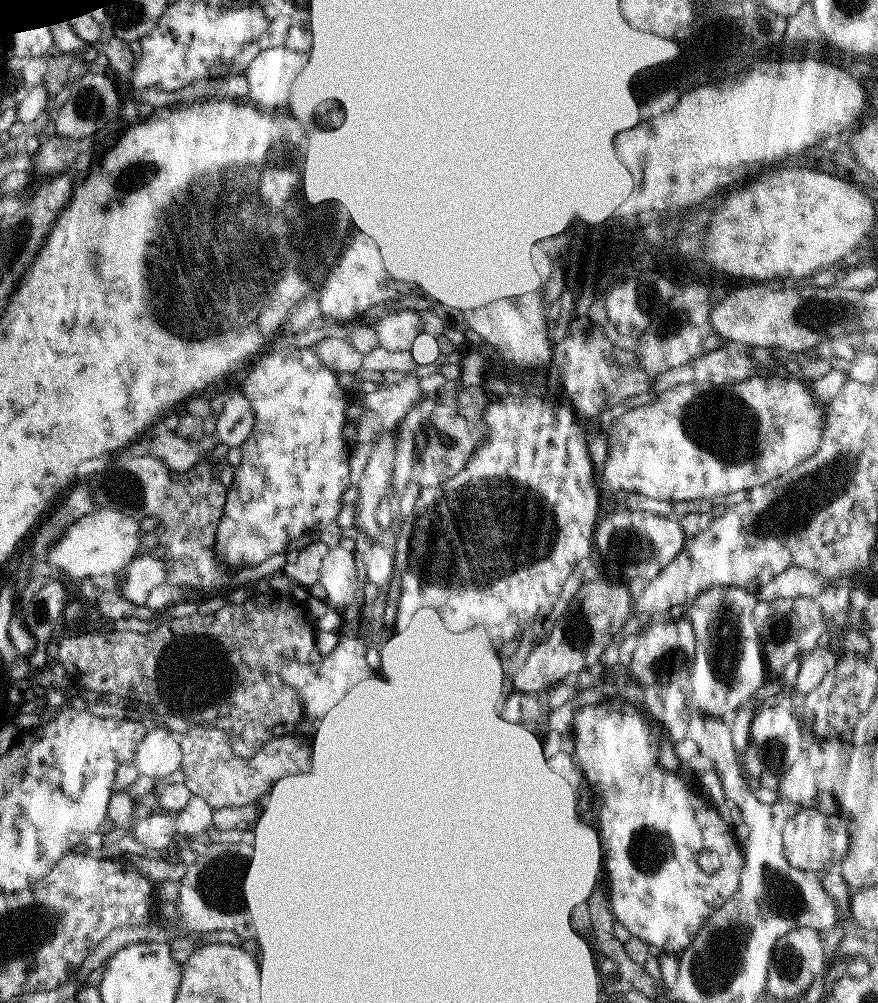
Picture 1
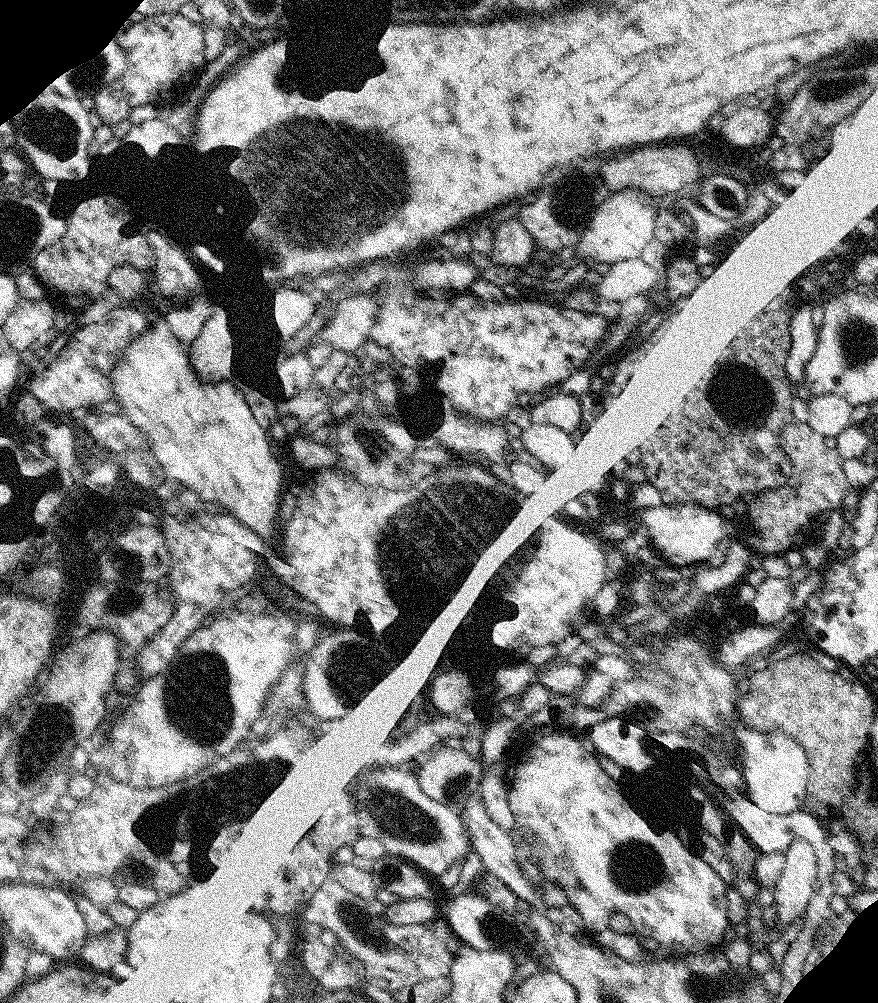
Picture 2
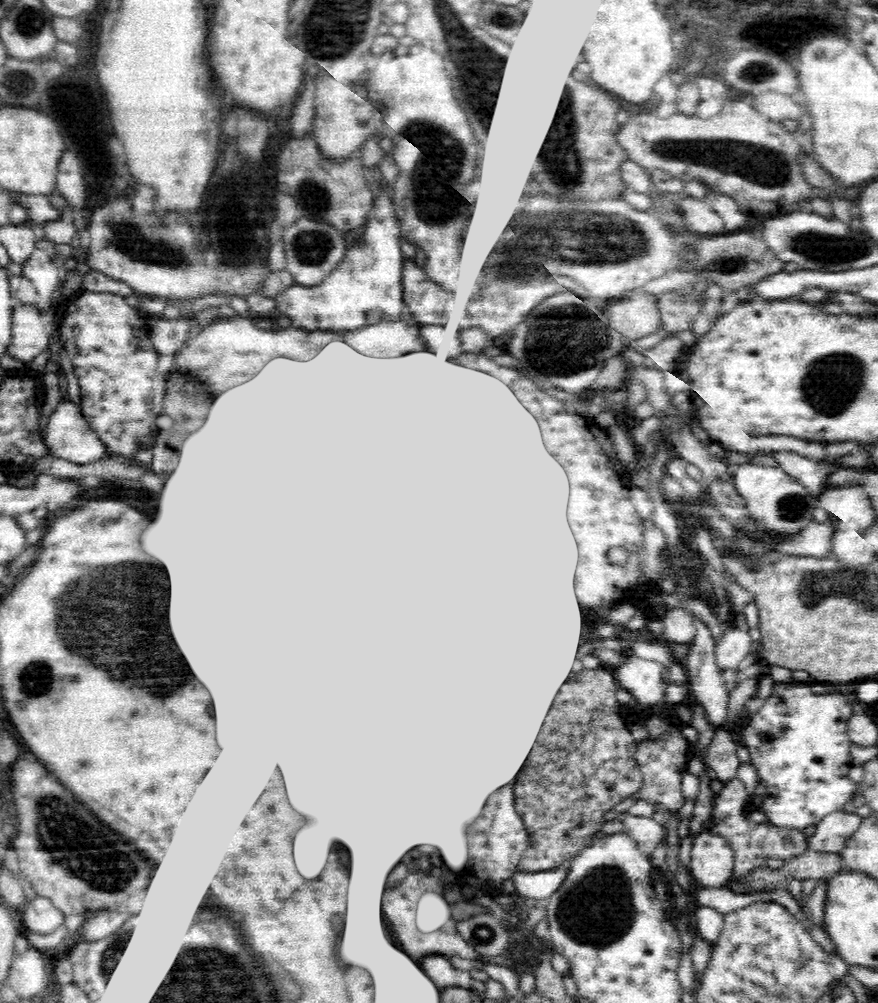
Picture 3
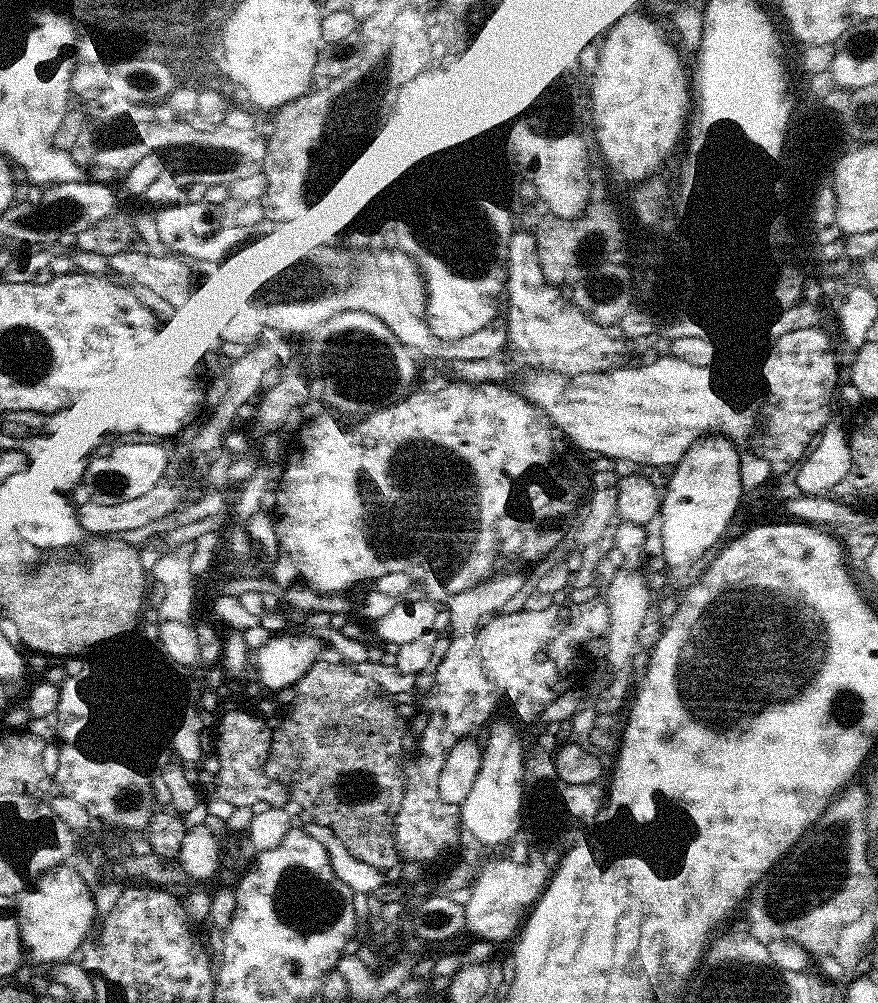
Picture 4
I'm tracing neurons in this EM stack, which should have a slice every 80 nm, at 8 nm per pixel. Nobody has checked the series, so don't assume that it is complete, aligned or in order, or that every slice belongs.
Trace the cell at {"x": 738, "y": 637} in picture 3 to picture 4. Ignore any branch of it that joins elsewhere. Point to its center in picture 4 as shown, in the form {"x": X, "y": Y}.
{"x": 179, "y": 642}

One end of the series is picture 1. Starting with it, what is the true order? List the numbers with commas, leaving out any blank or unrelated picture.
1, 2, 4, 3

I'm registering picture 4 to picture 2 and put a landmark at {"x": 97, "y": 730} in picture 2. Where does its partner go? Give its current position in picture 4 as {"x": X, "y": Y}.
{"x": 515, "y": 152}

